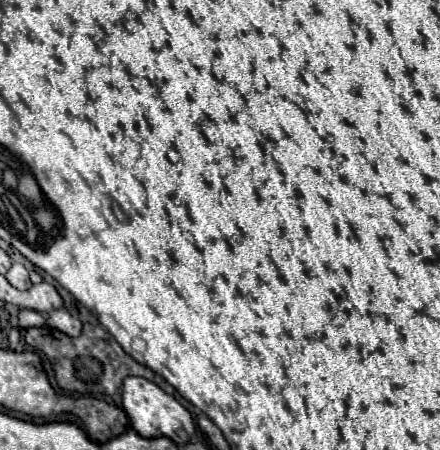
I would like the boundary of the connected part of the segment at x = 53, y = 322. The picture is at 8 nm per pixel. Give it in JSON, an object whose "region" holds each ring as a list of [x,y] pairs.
{"region":[[[58,309],[58,311],[52,311],[48,315],[48,325],[52,329],[58,329],[62,333],[66,333],[68,337],[78,337],[82,333],[82,321],[72,317],[66,309]]]}

